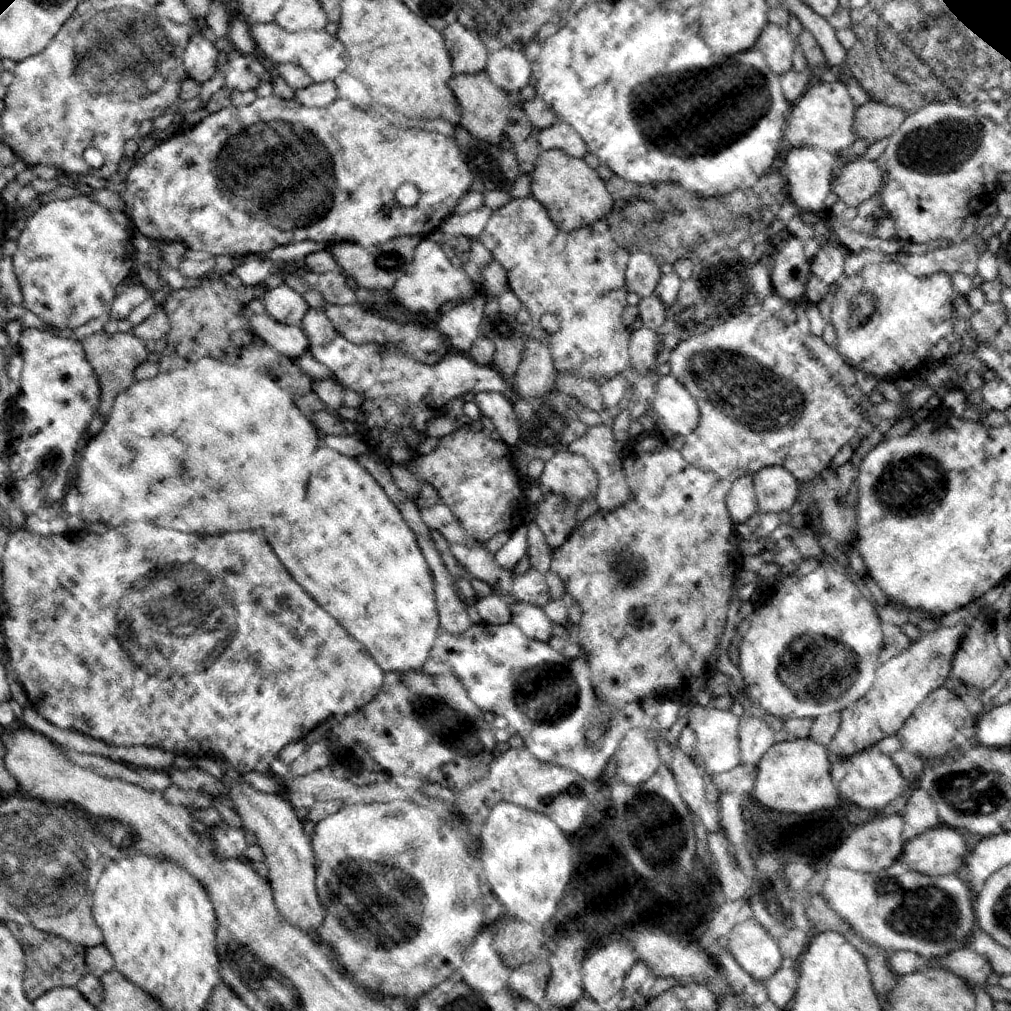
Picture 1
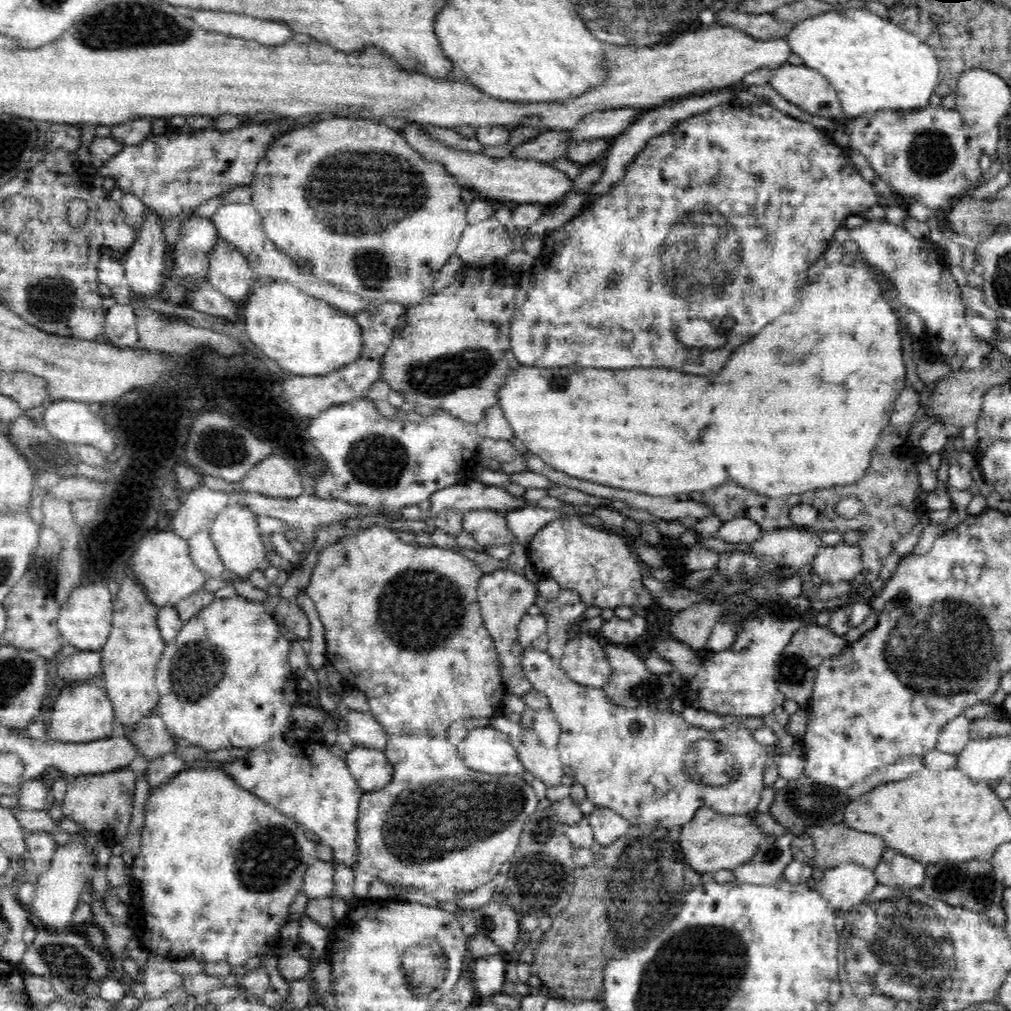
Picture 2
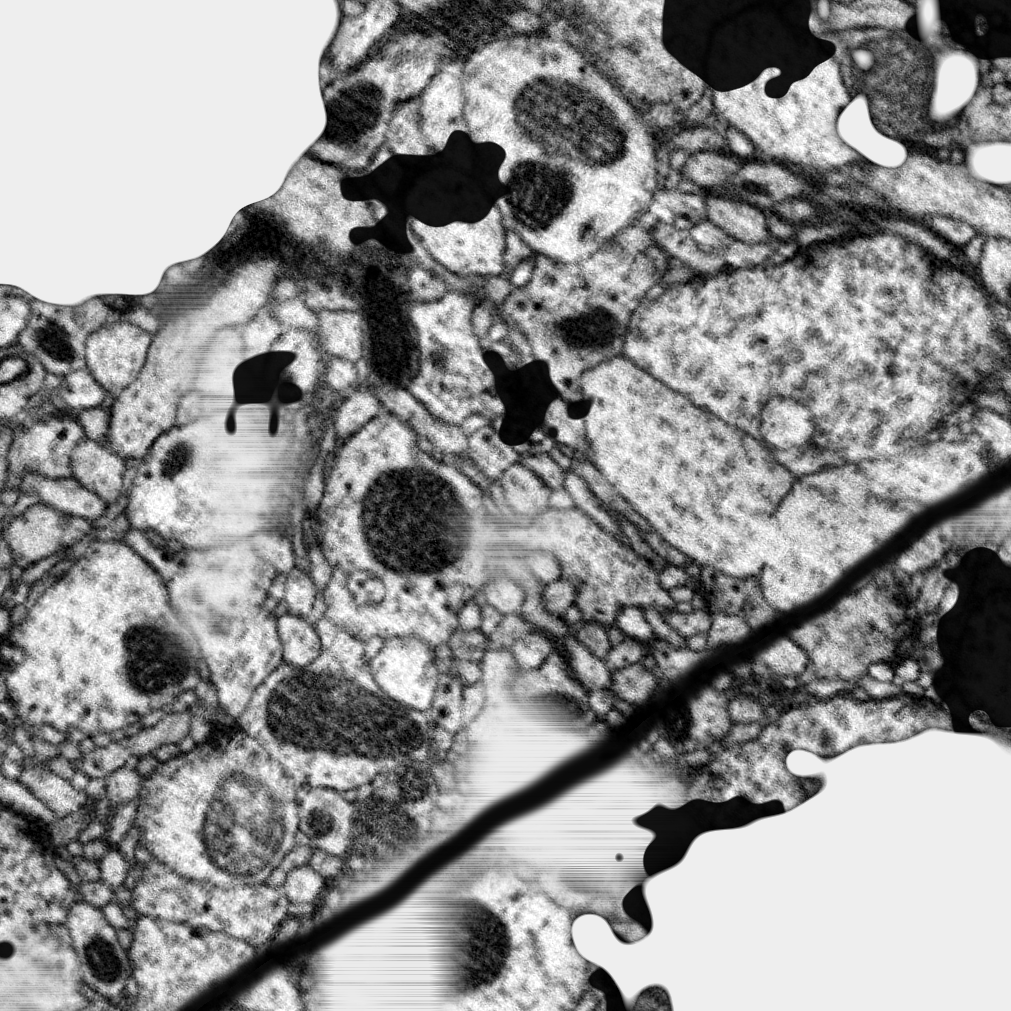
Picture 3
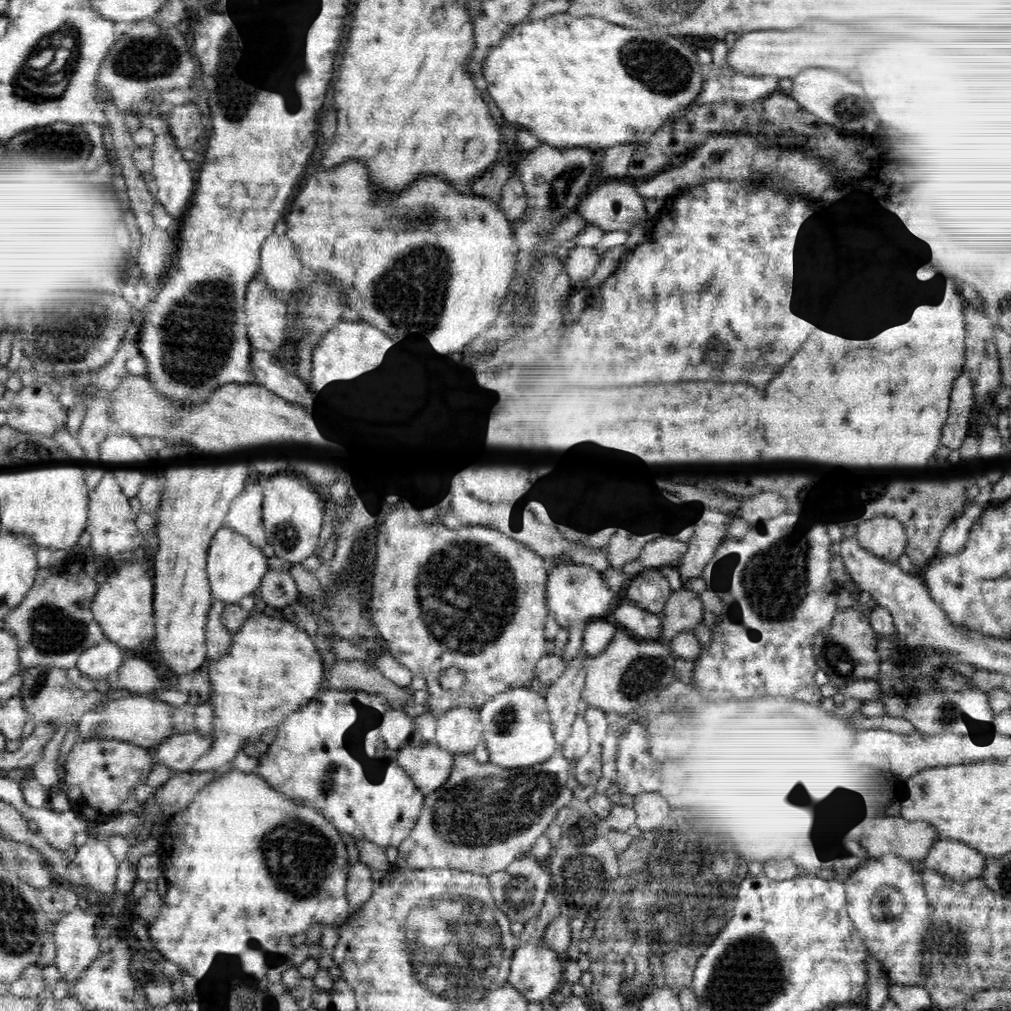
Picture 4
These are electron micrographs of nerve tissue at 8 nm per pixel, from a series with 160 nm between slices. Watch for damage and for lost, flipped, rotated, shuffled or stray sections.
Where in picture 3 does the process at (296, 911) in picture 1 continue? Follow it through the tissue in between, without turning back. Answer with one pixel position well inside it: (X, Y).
(743, 222)

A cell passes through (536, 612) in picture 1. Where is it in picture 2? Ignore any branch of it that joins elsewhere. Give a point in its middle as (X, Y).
(464, 498)

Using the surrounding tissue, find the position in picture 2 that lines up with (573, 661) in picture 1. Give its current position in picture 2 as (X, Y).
(386, 505)

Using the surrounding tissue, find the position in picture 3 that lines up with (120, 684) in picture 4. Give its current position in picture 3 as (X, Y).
(79, 411)

